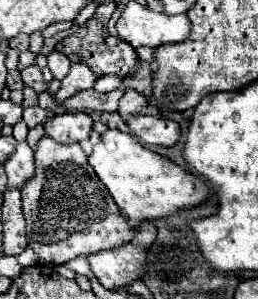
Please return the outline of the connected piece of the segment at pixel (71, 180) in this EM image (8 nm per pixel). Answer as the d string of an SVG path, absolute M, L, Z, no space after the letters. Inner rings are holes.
M44 136L34 152L36 176L22 188L22 212L26 218L28 246L38 254L42 264L60 266L76 256L90 256L130 244L136 236L106 186L88 164L80 144L58 144Z

